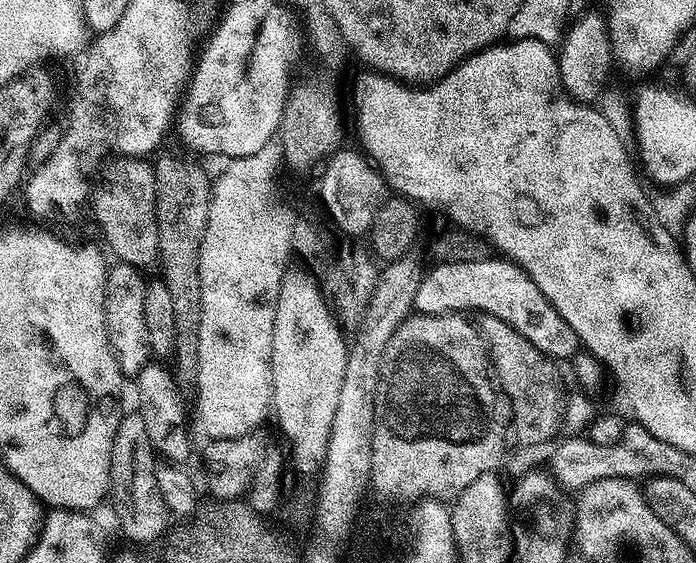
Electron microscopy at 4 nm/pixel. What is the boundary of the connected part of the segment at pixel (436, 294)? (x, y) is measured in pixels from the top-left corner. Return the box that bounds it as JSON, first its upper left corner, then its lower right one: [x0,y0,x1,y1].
[414,258,582,362]

